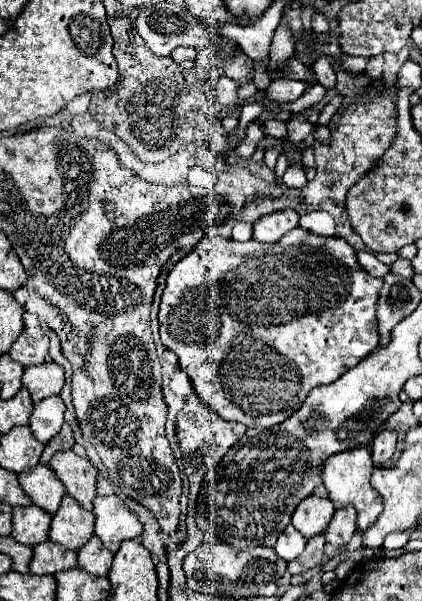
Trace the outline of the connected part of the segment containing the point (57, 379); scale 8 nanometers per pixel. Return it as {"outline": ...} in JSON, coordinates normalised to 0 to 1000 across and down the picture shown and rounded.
{"outline":[[[102,604],[83,611],[59,611],[55,641],[69,647],[78,671],[92,671],[107,661],[140,657],[154,641],[149,611],[135,604]]]}

